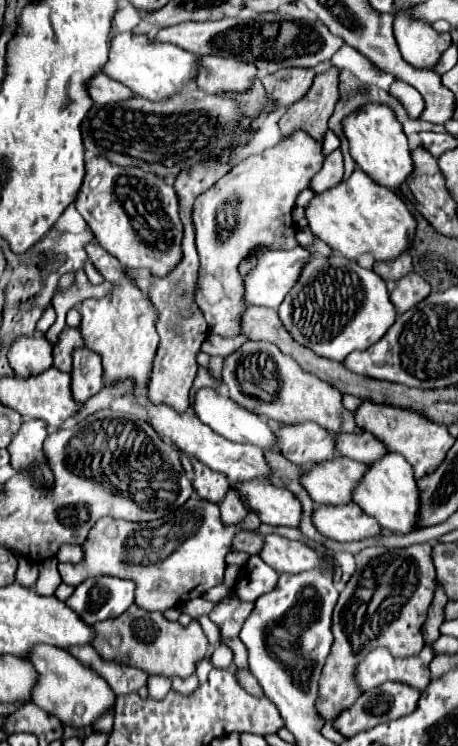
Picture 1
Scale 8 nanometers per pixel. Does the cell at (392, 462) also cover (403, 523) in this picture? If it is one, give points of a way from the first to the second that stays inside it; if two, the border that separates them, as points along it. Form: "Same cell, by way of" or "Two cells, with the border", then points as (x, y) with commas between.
Same cell, by way of (396, 493)

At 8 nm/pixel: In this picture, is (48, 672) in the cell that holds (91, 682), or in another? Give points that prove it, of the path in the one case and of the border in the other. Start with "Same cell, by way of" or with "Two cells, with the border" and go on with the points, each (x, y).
Same cell, by way of (67, 667)

